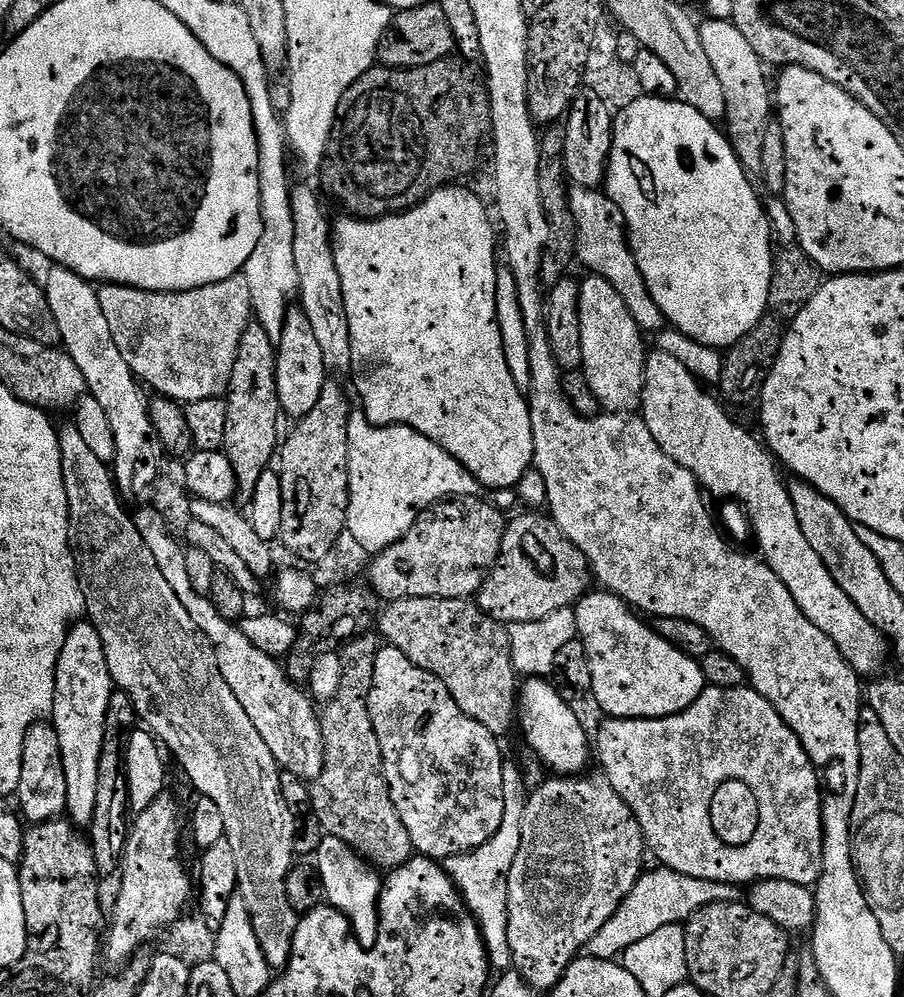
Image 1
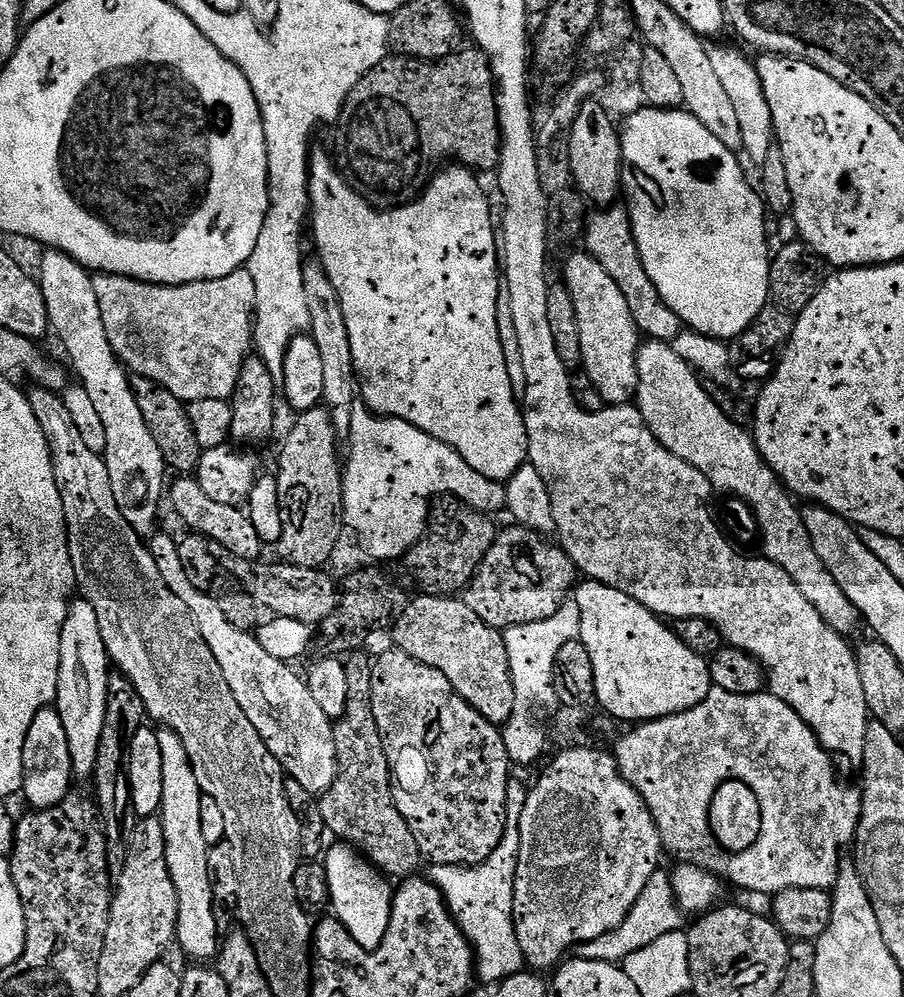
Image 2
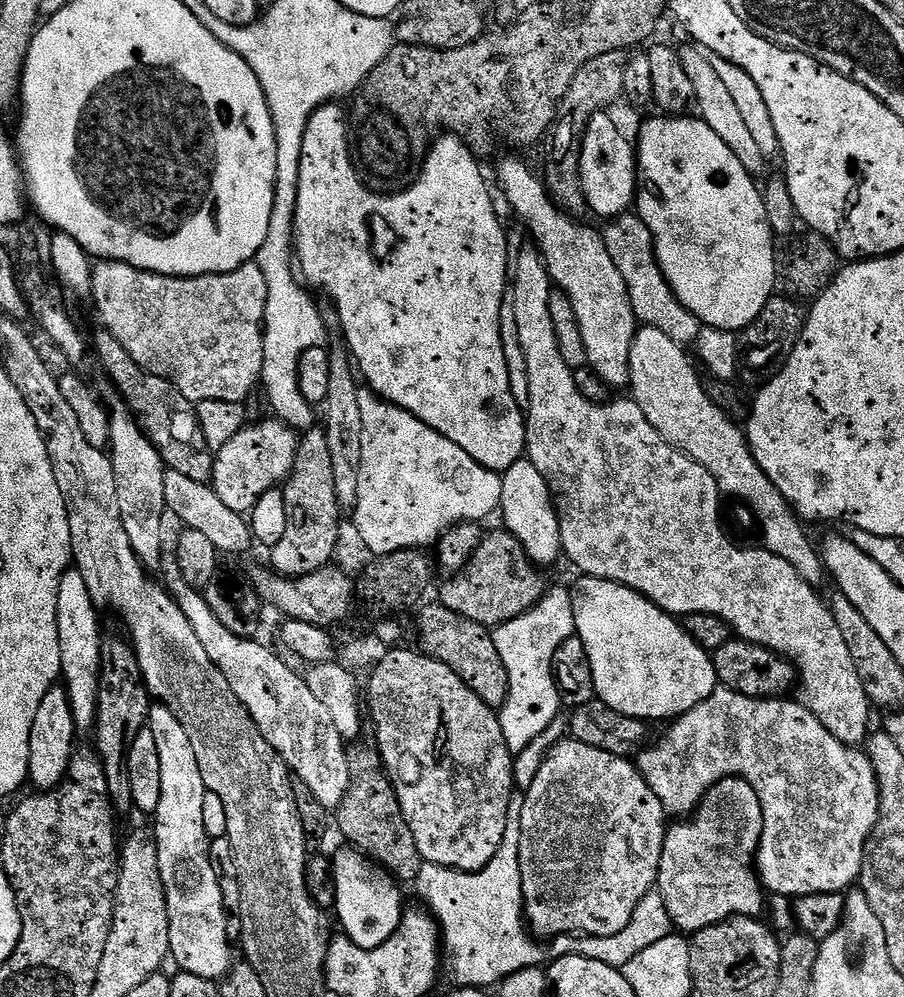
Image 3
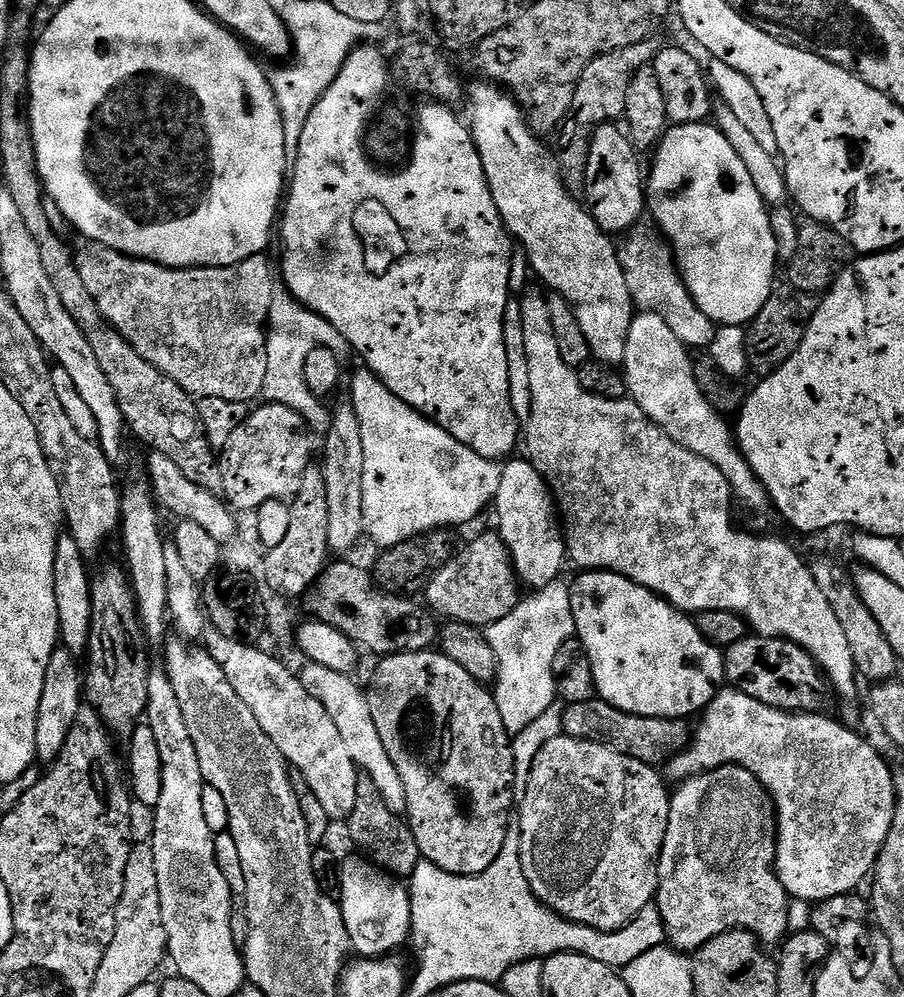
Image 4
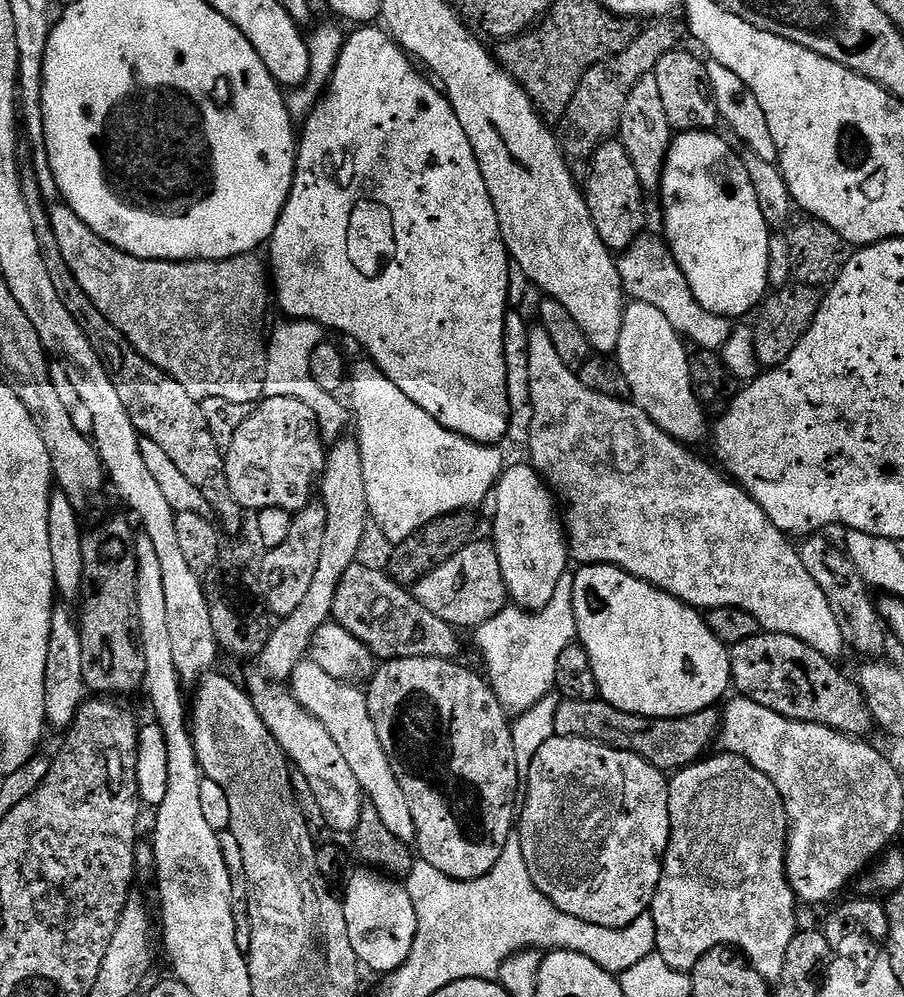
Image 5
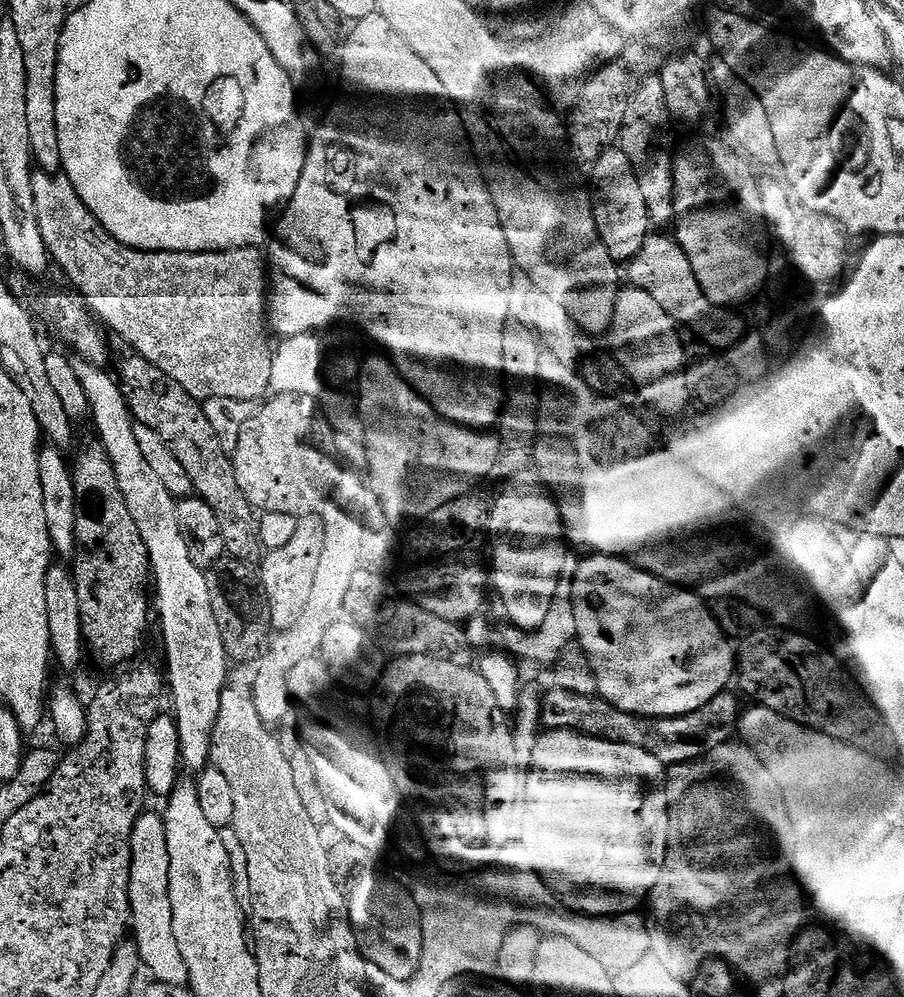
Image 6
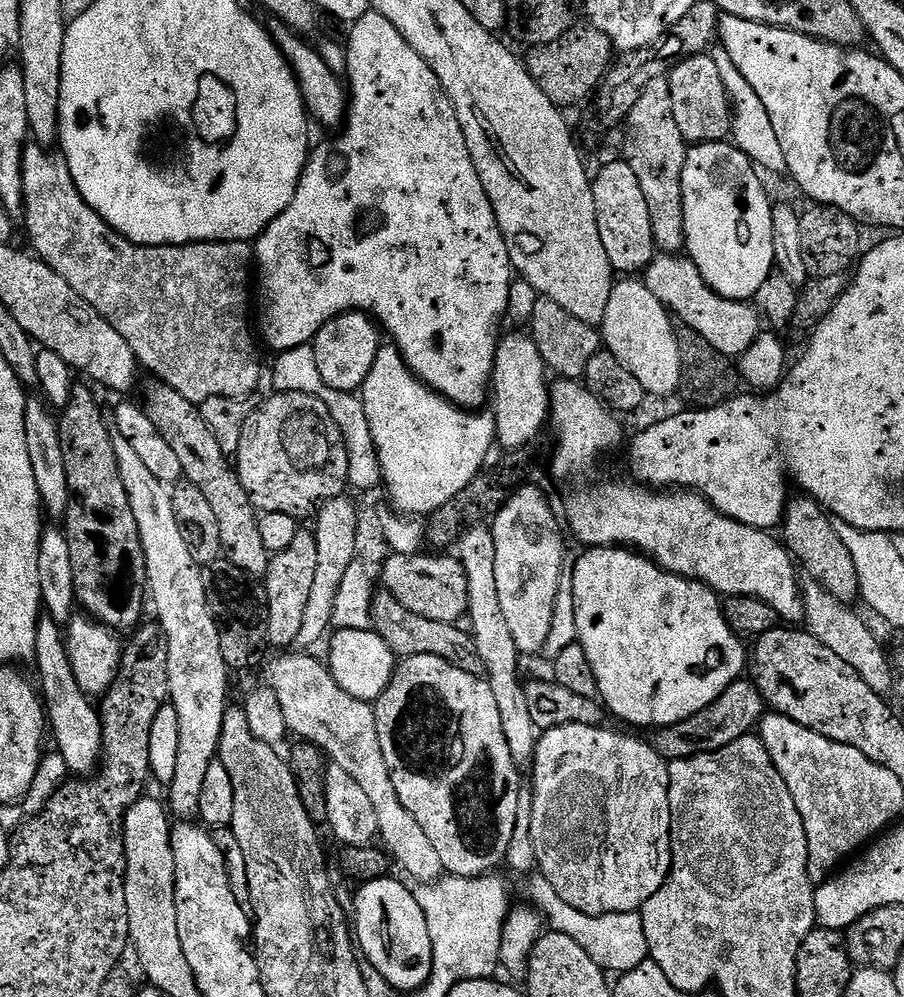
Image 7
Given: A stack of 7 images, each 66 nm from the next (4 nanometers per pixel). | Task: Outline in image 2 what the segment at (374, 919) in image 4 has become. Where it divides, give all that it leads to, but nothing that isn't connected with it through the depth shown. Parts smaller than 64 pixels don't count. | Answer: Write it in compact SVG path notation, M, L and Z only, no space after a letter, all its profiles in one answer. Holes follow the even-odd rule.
M343 842L329 843L322 863L326 870L326 882L330 882L330 908L336 911L333 912L335 919L344 923L358 946L373 952L382 938L386 938L386 930L390 926L394 888L388 885L391 884L389 877L364 859L352 845Z

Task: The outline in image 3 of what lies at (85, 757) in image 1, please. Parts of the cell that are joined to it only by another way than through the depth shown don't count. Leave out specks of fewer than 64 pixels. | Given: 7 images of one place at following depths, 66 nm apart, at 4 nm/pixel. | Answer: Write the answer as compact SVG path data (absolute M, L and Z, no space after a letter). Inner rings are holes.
M74 566L64 573L58 586L58 642L60 643L60 675L68 692L72 718L77 729L91 729L96 722L96 699L100 685L100 616L95 602L86 590L82 574Z

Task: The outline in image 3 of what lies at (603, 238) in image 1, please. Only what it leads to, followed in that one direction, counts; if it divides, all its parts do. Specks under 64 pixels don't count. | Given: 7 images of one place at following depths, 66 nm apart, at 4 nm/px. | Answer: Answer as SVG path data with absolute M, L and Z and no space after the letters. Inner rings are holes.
M625 214L607 221L603 227L604 245L610 258L614 258L614 266L618 266L618 274L622 274L622 282L626 282L637 321L643 327L662 330L666 338L681 346L695 345L702 327L700 319L690 314L690 310L686 310L682 302L678 302L674 290L666 282L660 263L656 261L656 247L646 222L642 222L635 214Z

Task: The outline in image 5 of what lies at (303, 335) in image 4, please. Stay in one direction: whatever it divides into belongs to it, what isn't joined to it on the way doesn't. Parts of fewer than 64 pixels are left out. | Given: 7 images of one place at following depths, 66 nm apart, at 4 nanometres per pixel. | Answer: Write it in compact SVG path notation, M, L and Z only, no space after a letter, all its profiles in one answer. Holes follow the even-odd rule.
M313 320L283 321L276 329L271 329L268 345L268 361L266 362L266 382L264 383L264 395L267 398L294 398L310 410L310 414L316 419L320 428L320 435L325 441L332 442L341 435L344 428L344 404L331 392L324 392L314 382L310 374L310 362L314 350L325 343L326 332ZM340 432L340 433L339 433Z

